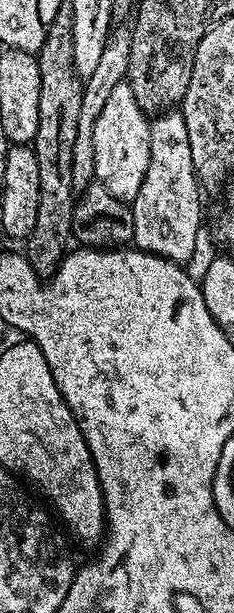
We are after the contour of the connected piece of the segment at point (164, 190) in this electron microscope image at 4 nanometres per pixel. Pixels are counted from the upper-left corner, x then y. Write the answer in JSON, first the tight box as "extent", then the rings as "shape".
{"extent":[131,110,203,265],"shape":[[[180,110],[162,112],[152,117],[149,125],[149,141],[151,142],[151,158],[147,164],[147,174],[139,194],[131,202],[133,209],[132,243],[143,252],[150,252],[179,265],[188,265],[191,254],[195,250],[195,238],[203,227],[201,220],[202,185],[197,178],[197,171],[191,162],[191,141],[187,138],[187,122]]]}

